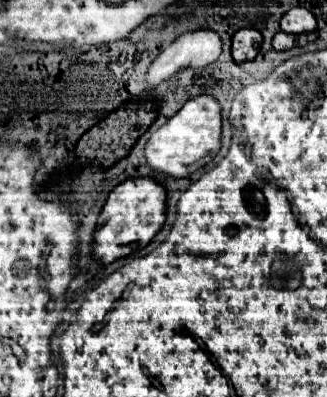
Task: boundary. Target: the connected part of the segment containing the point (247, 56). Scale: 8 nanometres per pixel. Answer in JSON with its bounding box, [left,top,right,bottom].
[231,30,263,64]

